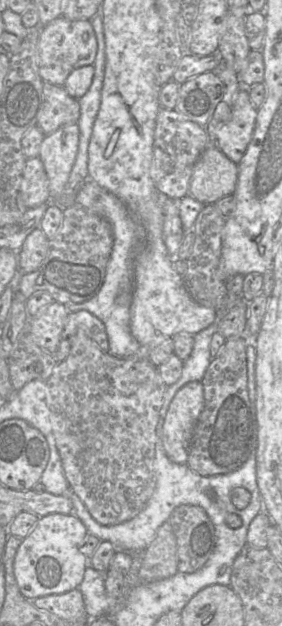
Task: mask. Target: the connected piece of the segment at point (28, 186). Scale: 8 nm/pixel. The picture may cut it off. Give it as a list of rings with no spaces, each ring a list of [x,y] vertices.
[[[39,157],[26,160],[22,179],[22,197],[27,209],[50,204],[48,177]]]

